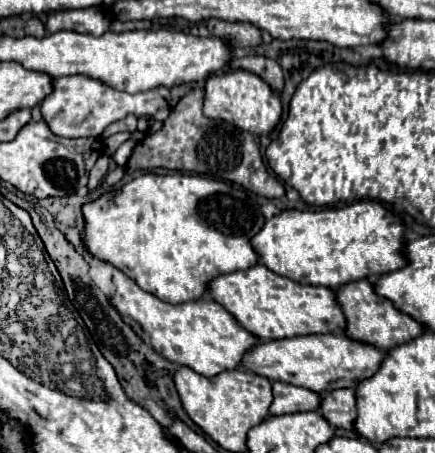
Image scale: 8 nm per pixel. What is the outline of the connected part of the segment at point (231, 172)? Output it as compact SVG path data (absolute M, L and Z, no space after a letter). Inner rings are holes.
M194 88L184 98L180 98L176 108L164 122L162 130L146 136L144 140L140 140L136 144L132 156L126 164L126 170L128 172L140 170L140 168L146 170L148 166L176 168L176 170L196 172L196 174L202 174L208 178L230 180L258 196L280 198L284 194L284 184L276 176L268 174L268 170L262 162L260 150L254 142L254 136L232 124L206 118L202 114L202 100L204 100L204 90L200 90L200 88ZM176 150L180 150L182 154L180 152L172 154Z

